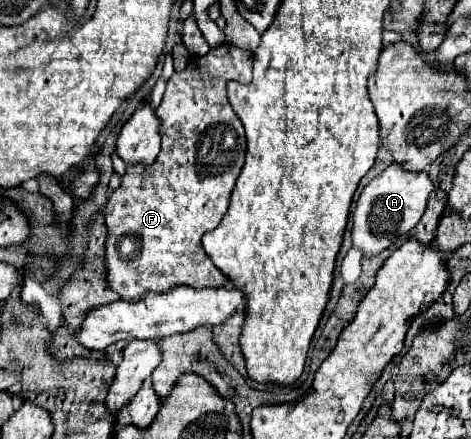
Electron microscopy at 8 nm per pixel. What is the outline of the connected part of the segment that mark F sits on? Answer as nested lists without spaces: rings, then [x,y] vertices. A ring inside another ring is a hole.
[[[223,43],[203,57],[191,57],[181,73],[173,73],[157,117],[161,121],[161,153],[157,161],[145,169],[143,165],[127,167],[119,189],[113,191],[105,207],[107,225],[107,281],[125,301],[141,301],[149,291],[167,293],[177,285],[189,287],[221,287],[227,277],[209,261],[201,247],[201,237],[213,231],[227,211],[231,191],[245,161],[245,131],[241,119],[229,105],[227,83],[251,81],[253,53]]]

